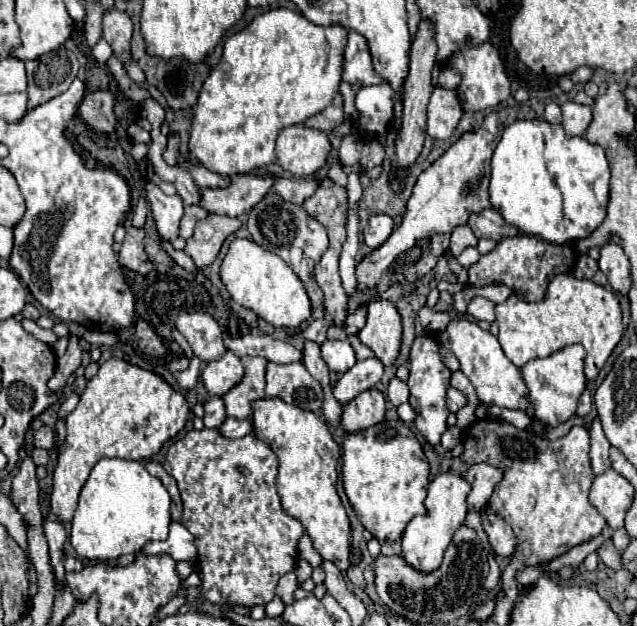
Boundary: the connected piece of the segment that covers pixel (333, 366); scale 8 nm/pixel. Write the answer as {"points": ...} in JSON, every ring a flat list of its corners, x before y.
{"points":[[323,341,321,343,321,359,335,373,345,373,355,365,355,353,347,341]]}

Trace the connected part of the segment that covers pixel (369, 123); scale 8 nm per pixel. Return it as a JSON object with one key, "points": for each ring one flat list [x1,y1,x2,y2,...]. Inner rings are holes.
{"points":[[389,85,361,87,355,97,355,107,359,111,359,131,363,137,383,133,393,115,393,89]]}

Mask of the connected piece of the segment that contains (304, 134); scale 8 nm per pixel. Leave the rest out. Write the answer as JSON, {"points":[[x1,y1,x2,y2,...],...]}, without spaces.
{"points":[[291,125,277,137,277,163,295,177,317,173,327,163,329,151,327,133,303,125]]}

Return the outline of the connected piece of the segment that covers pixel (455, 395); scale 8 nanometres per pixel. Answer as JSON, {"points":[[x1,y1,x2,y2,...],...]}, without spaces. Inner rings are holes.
{"points":[[449,387,447,389,447,409,451,411,451,413,457,413,461,407,465,407,467,405,467,395,465,393,461,393,459,389,455,389,455,387]]}

